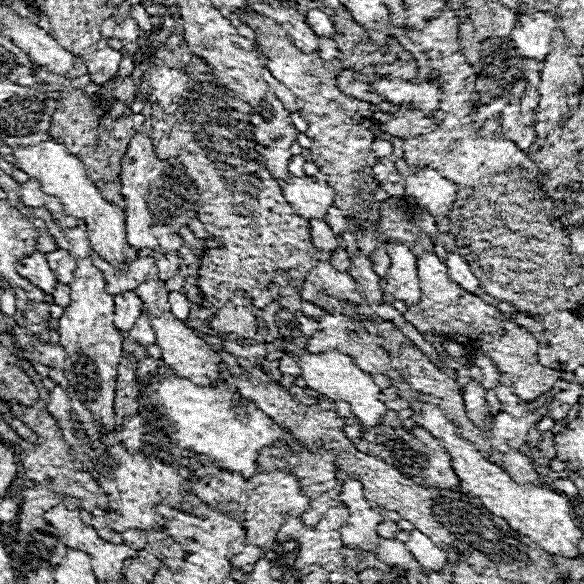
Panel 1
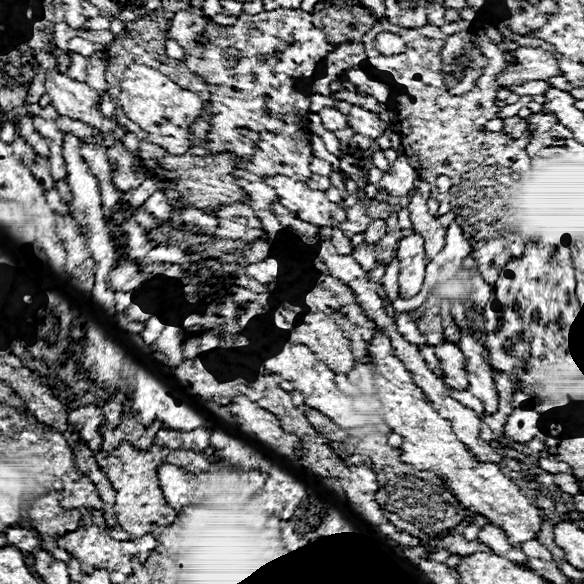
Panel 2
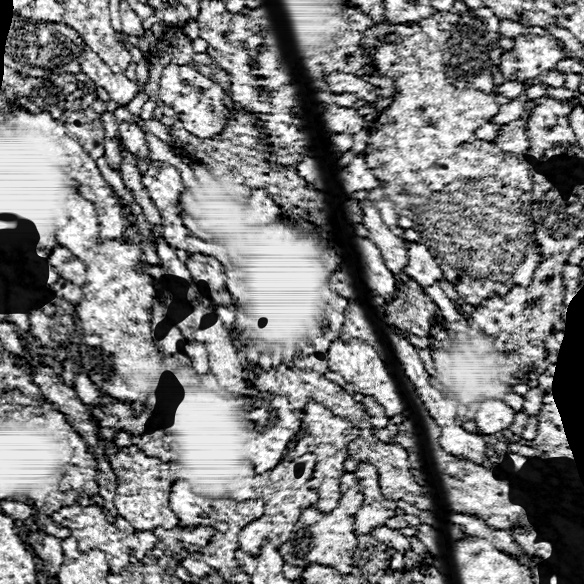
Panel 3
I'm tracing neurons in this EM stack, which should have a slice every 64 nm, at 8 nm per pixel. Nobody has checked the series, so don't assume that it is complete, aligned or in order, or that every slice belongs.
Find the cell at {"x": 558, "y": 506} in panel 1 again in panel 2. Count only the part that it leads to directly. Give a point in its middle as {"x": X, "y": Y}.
{"x": 431, "y": 447}

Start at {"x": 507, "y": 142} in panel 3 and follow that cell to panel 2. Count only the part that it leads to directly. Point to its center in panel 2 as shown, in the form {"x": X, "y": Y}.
{"x": 515, "y": 126}

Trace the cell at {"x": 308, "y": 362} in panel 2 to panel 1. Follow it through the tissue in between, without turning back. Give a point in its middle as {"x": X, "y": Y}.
{"x": 336, "y": 376}

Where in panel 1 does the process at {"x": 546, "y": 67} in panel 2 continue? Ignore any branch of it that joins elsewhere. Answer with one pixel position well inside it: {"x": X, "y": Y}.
{"x": 533, "y": 32}

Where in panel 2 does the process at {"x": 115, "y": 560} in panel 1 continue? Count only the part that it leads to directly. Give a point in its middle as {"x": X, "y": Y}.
{"x": 92, "y": 546}

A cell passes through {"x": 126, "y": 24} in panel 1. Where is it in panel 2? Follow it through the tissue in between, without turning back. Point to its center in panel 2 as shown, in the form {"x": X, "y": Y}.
{"x": 74, "y": 18}

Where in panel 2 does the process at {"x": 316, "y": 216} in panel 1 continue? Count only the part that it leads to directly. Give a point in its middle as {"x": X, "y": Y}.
{"x": 314, "y": 207}

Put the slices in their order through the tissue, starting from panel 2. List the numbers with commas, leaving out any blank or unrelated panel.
2, 3, 1

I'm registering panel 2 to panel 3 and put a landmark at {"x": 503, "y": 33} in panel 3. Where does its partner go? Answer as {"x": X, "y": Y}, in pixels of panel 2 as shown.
{"x": 493, "y": 46}

